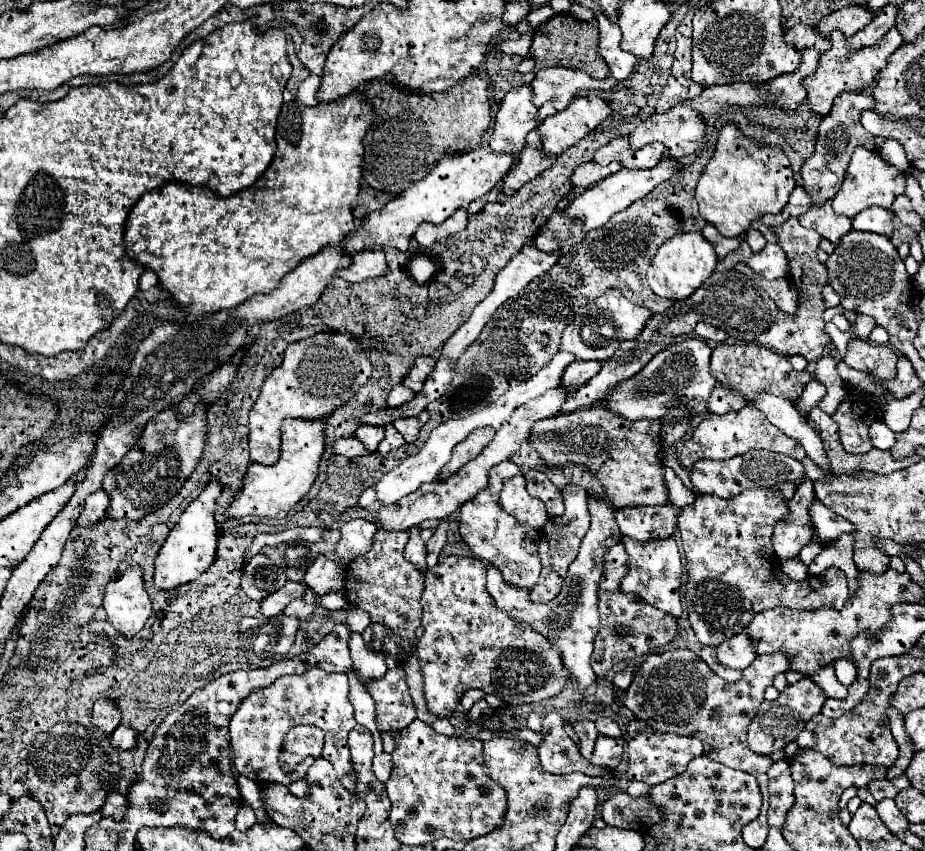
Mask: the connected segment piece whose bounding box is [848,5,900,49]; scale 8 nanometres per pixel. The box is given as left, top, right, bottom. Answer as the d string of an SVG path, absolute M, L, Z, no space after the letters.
M886 5L886 9L880 9L876 13L876 17L862 31L858 31L854 37L848 37L850 49L874 45L880 37L884 37L896 25L898 9L900 9L900 5Z

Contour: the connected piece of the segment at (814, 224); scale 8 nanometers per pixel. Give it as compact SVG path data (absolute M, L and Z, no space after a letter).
M826 201L824 205L812 205L804 215L800 215L800 223L808 229L818 231L832 243L838 243L852 229L850 219L834 213L830 201Z

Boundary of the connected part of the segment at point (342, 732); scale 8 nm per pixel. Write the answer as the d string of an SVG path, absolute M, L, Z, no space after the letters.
M308 669L300 675L280 677L272 685L264 689L256 689L246 697L234 717L230 719L230 747L234 755L234 767L240 775L246 775L252 781L278 781L282 785L290 785L298 779L304 779L308 767L312 765L314 757L306 757L292 773L286 773L280 767L276 753L280 751L282 737L296 725L314 725L324 731L324 749L322 757L326 757L336 773L340 783L354 793L356 791L356 773L350 761L350 747L348 747L348 733L356 725L352 705L348 701L348 677L342 673L326 673L324 669Z

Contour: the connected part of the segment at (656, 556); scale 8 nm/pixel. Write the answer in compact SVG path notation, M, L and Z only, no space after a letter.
M624 537L624 547L626 553L630 557L630 565L628 565L628 573L622 579L622 593L638 593L638 597L642 597L648 605L670 613L672 617L680 617L682 615L682 603L680 603L680 577L682 577L682 561L680 561L680 553L676 547L674 539L654 539L654 541L634 541Z

